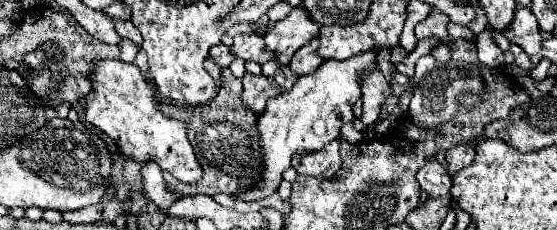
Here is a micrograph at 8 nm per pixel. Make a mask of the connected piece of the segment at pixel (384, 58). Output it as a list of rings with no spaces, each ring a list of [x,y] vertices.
[[[380,48],[380,52],[376,52],[376,56],[378,56],[378,70],[390,80],[392,74],[394,74],[394,64],[392,64],[392,58],[390,58],[390,50]]]

